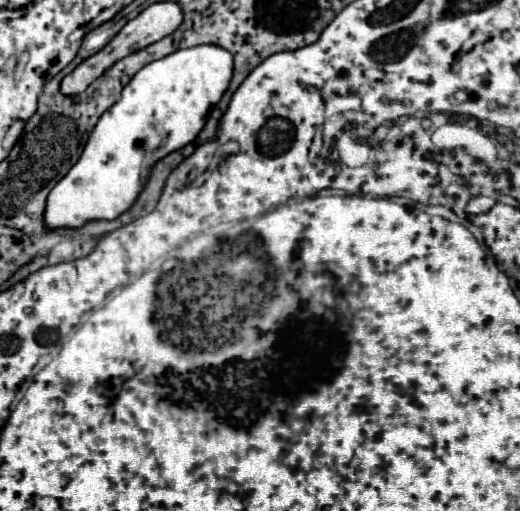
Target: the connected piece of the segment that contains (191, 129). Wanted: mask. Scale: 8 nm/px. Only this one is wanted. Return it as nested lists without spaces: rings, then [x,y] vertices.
[[[192,46],[176,50],[160,60],[154,60],[140,68],[132,80],[124,86],[120,100],[102,114],[92,130],[82,158],[70,168],[70,172],[54,186],[46,200],[46,226],[58,228],[82,228],[92,220],[114,220],[126,212],[144,190],[152,166],[174,150],[190,144],[204,128],[208,112],[220,102],[232,78],[232,54],[220,46]]]

